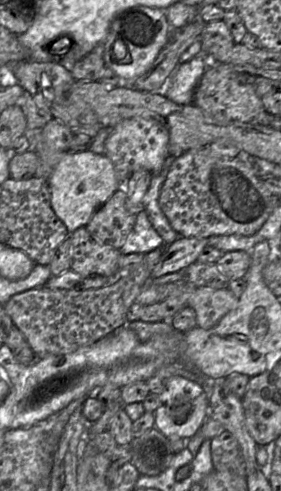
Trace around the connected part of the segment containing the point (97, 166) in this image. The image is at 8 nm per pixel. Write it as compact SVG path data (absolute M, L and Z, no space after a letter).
M91 151L64 154L49 178L51 206L65 224L69 234L85 227L92 216L120 188L111 160L104 154Z

